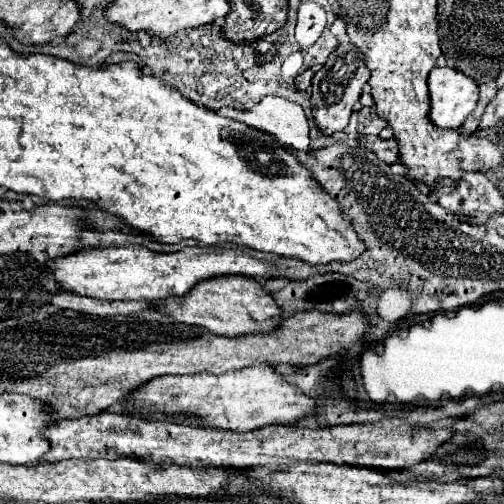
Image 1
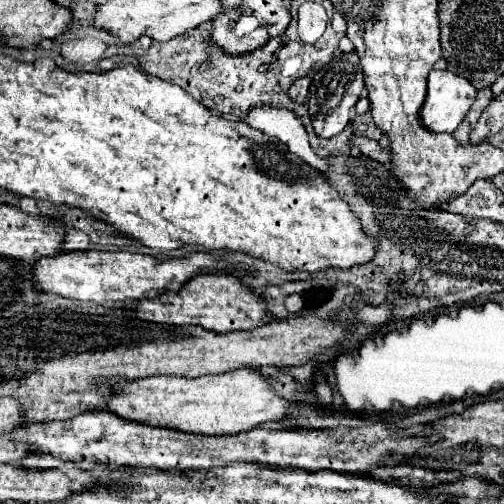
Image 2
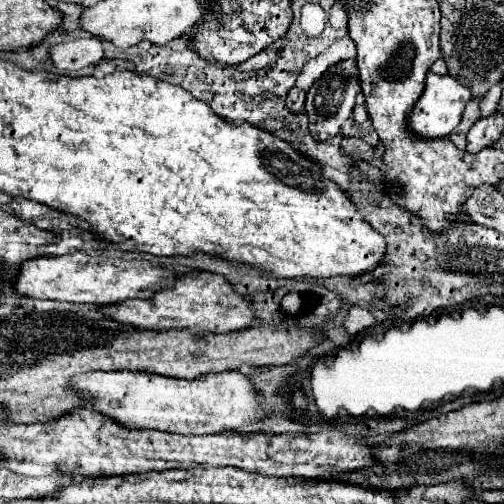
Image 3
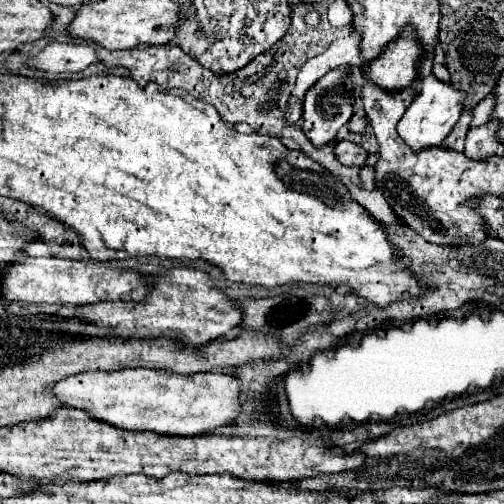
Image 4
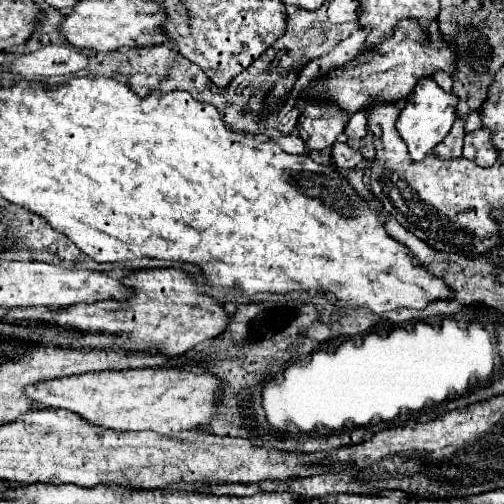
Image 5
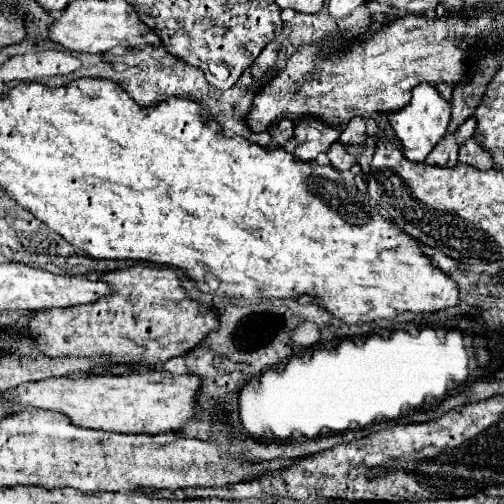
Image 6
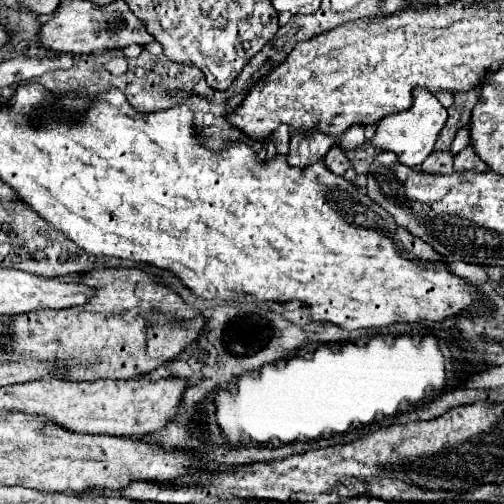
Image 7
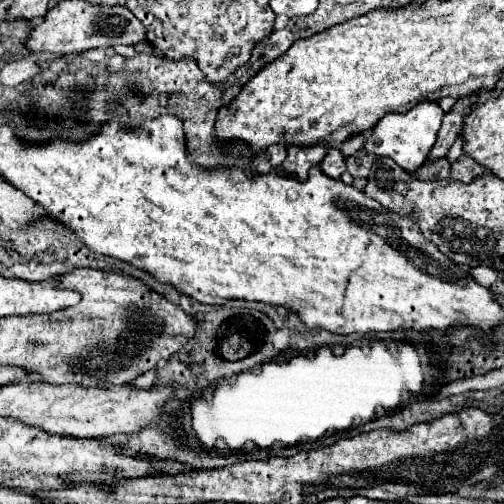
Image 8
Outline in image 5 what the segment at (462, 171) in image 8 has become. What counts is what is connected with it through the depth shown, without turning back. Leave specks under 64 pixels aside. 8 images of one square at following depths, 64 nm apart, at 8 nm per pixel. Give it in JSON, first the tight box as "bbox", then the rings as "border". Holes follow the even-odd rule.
{"bbox":[462,128,498,166],"border":[[[478,128],[476,132],[466,134],[462,156],[476,162],[476,164],[480,164],[480,166],[492,166],[498,160],[498,152],[492,144],[490,130]]]}

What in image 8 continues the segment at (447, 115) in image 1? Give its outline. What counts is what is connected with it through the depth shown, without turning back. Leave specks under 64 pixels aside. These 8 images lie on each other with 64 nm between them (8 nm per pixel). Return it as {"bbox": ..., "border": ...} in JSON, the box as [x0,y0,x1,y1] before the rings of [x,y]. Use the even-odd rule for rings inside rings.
{"bbox":[364,100,444,172],"border":[[[422,100],[418,102],[412,110],[404,114],[386,114],[374,128],[372,136],[366,140],[364,148],[366,152],[372,152],[376,156],[388,156],[392,158],[398,166],[402,166],[408,172],[416,172],[428,158],[428,152],[432,150],[436,142],[436,134],[440,130],[444,118],[444,110],[438,106],[438,102],[432,100]]]}

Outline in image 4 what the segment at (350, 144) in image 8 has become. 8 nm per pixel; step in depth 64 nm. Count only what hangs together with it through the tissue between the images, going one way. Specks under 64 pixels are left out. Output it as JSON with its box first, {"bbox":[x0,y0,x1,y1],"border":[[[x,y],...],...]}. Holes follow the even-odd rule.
{"bbox":[348,104,366,132],"border":[[[360,104],[356,106],[354,116],[352,116],[350,122],[348,122],[348,128],[350,128],[352,132],[362,132],[362,130],[366,128],[366,112],[364,112],[364,108],[362,108]]]}

